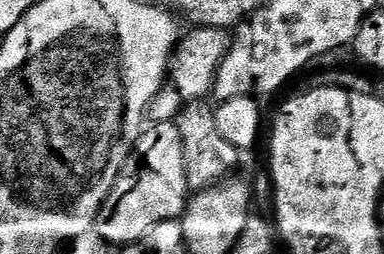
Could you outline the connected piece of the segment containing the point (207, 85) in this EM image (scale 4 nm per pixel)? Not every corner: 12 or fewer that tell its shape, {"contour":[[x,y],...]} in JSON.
{"contour":[[193,27],[173,50],[157,121],[213,92],[231,33]]}

